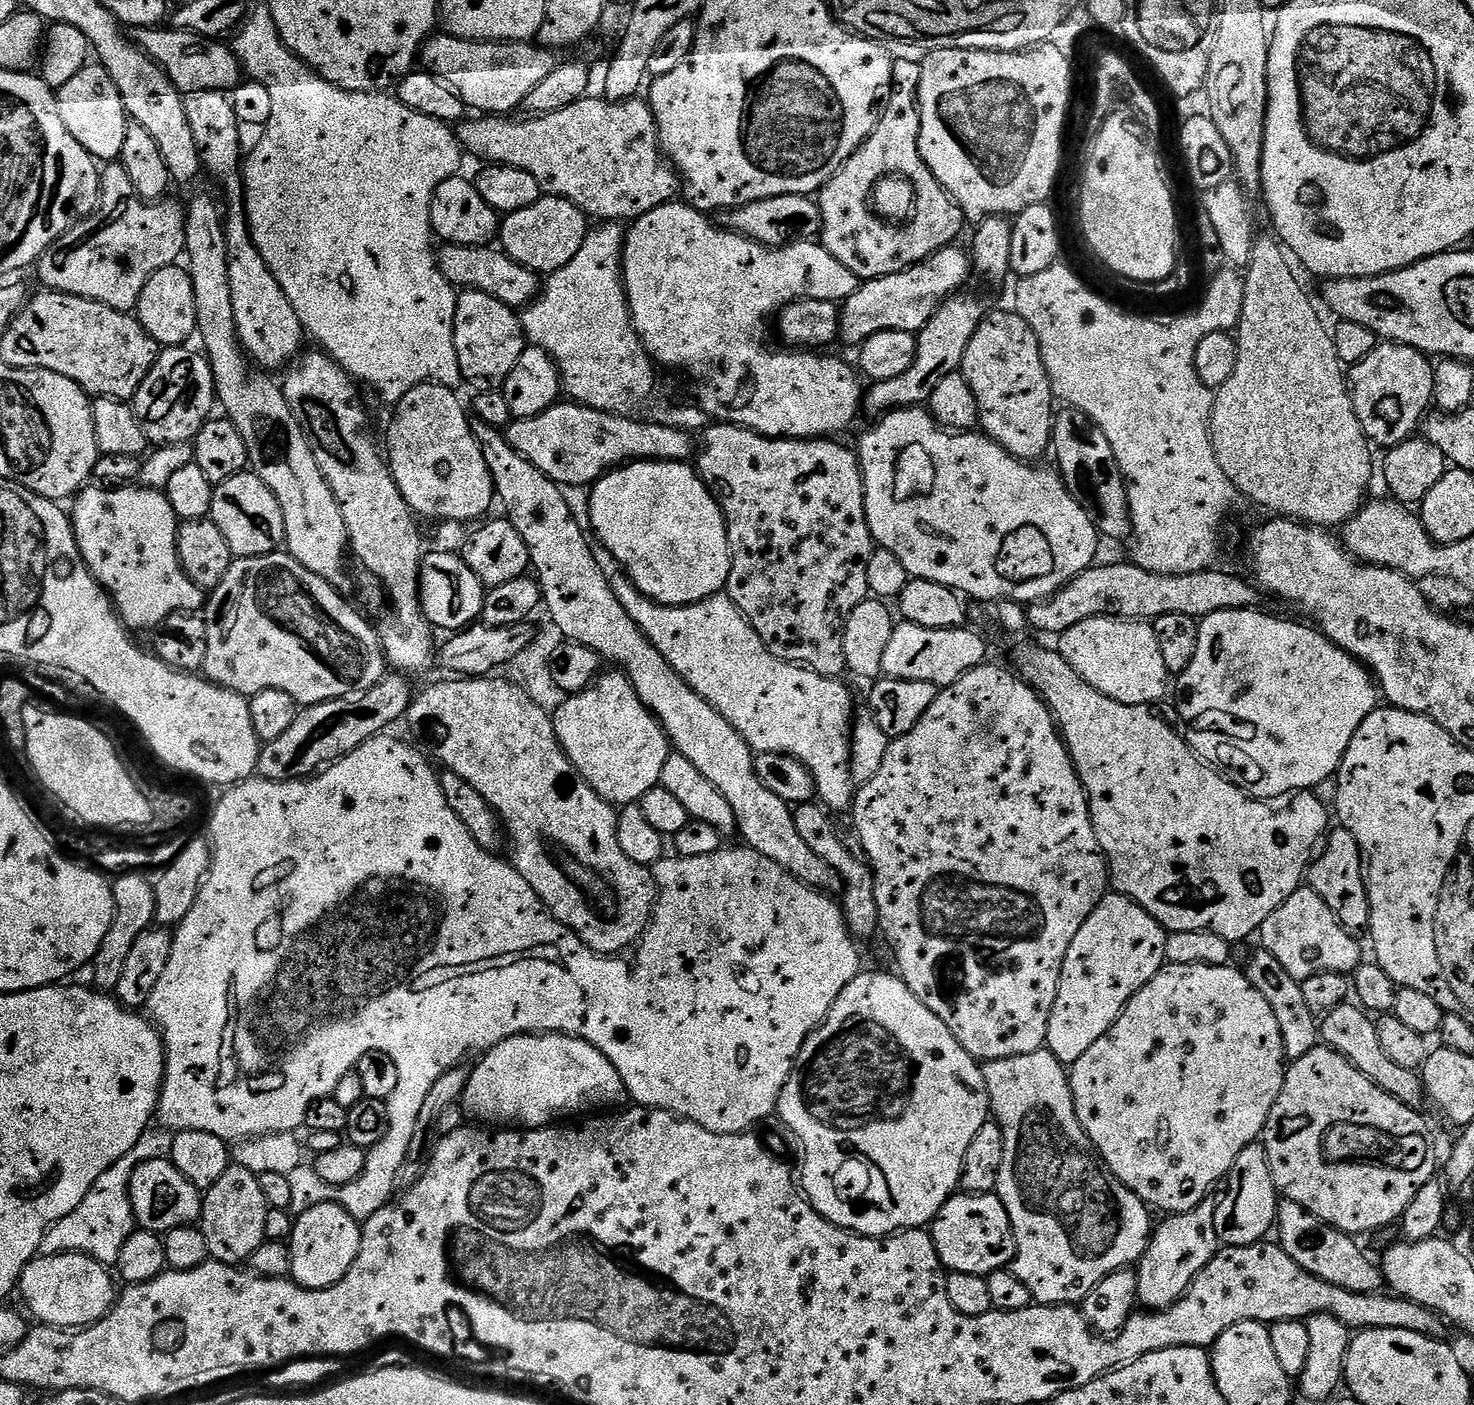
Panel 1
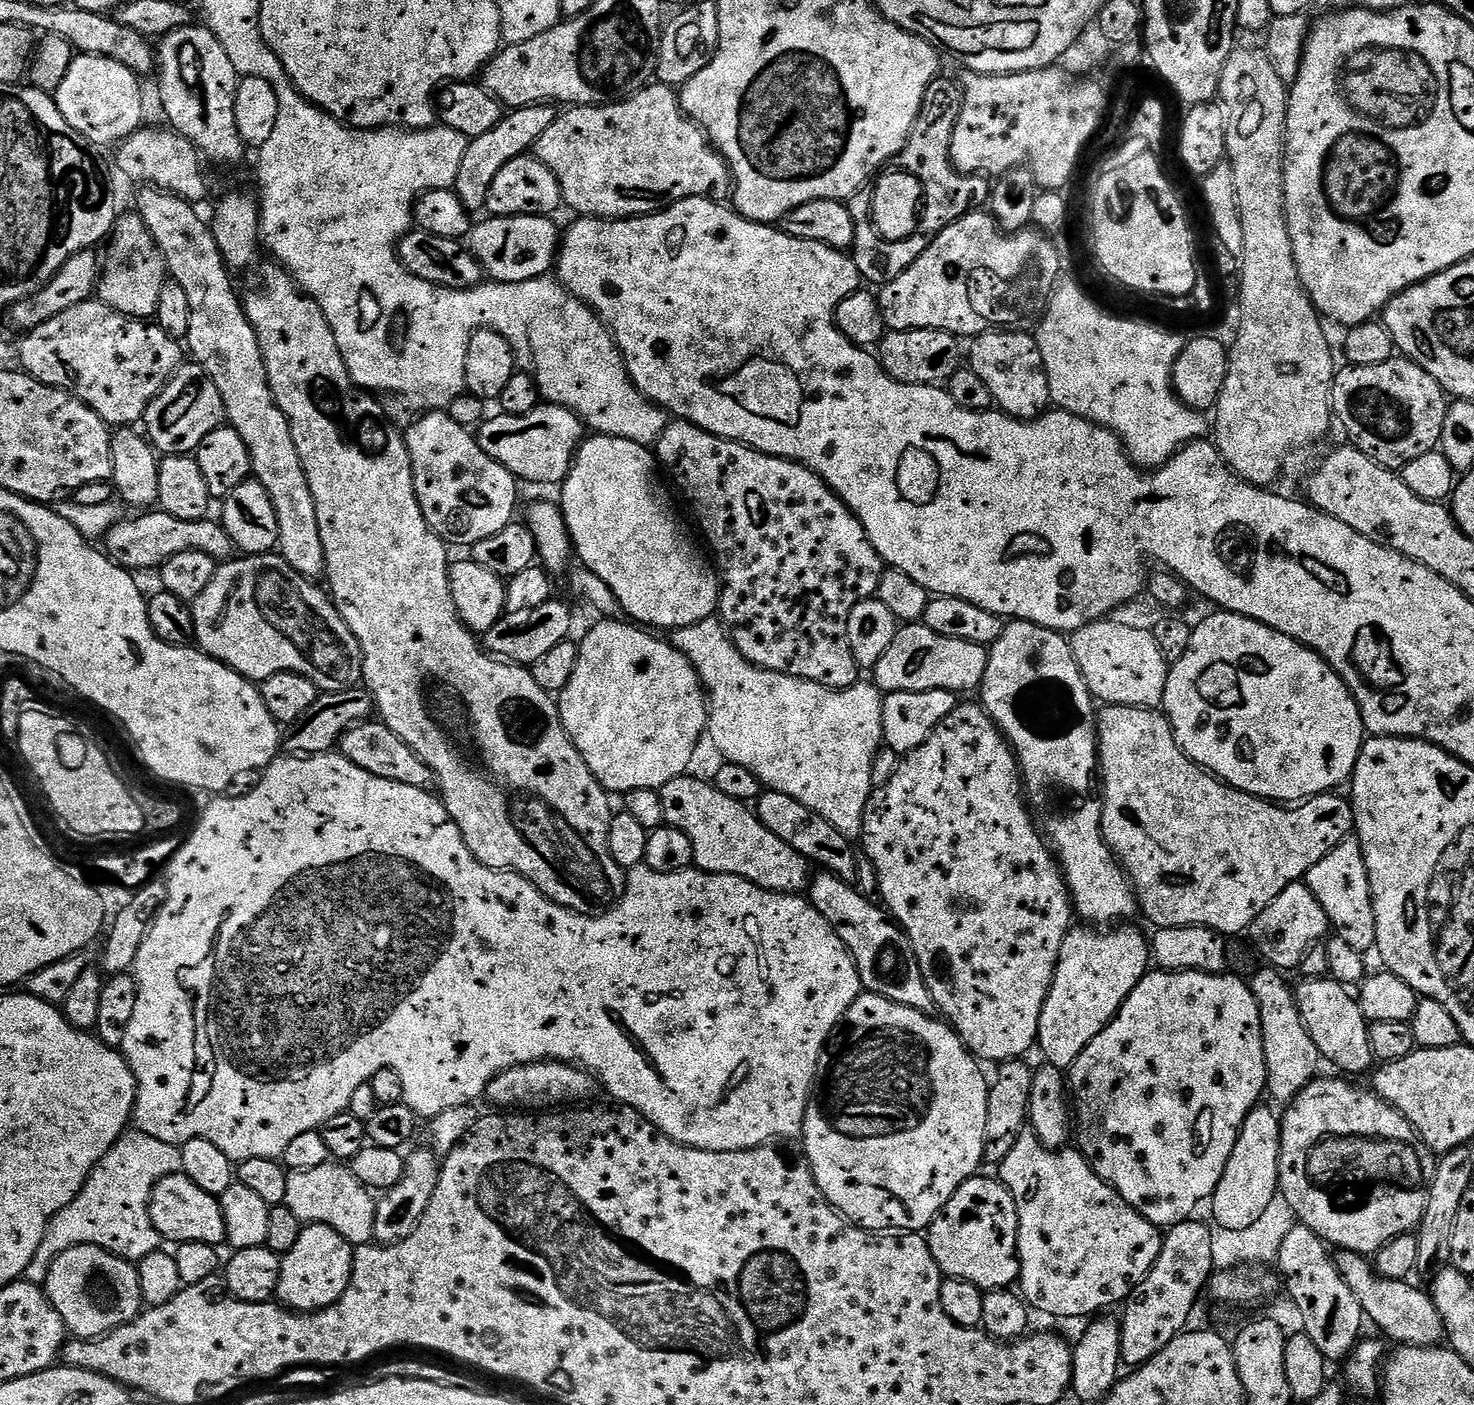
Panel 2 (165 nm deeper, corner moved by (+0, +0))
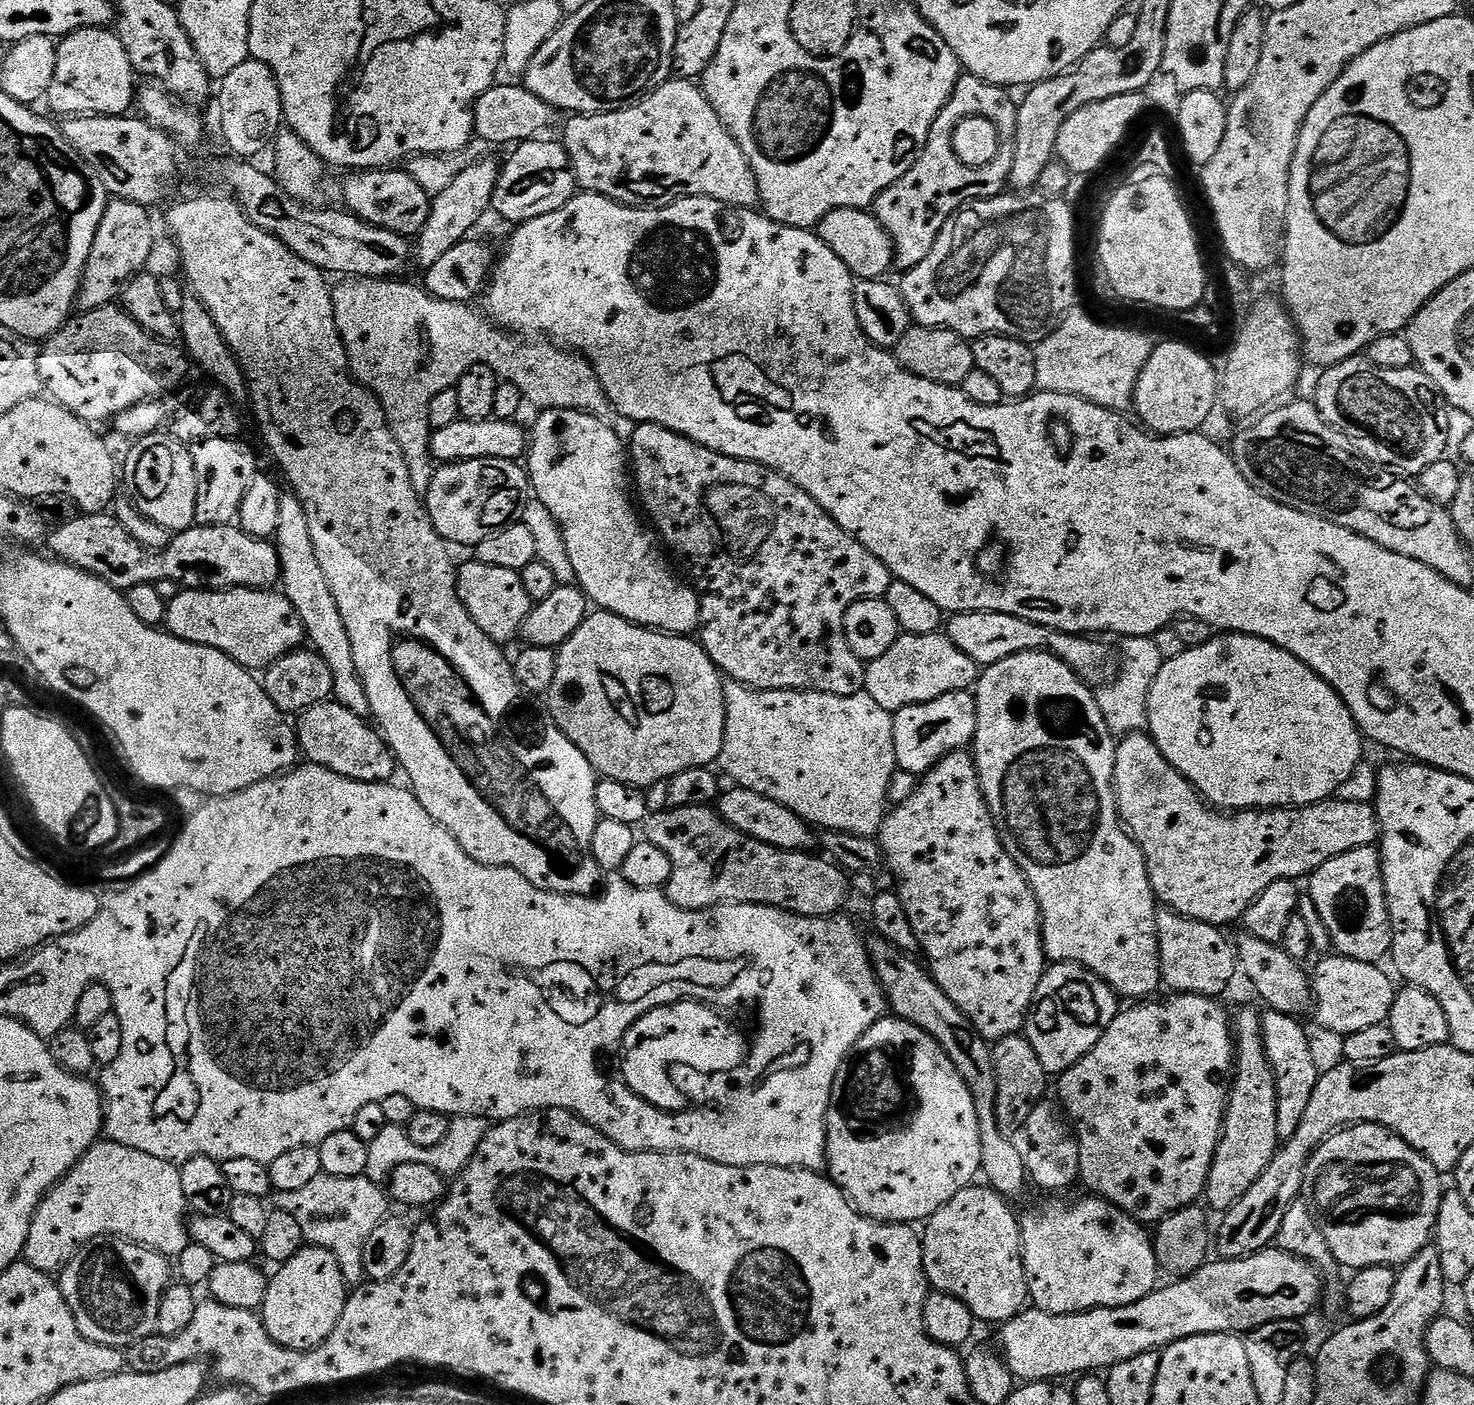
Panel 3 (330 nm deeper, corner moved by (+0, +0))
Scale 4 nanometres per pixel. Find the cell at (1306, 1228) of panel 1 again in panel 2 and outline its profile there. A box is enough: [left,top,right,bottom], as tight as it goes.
[1334,1250,1445,1348]

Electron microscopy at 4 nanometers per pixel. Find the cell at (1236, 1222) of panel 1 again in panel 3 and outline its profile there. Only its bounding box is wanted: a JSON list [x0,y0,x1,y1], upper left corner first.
[1203,1008,1282,1214]

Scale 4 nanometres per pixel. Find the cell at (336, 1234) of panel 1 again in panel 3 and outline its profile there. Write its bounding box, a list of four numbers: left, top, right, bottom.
[262,1246,350,1352]

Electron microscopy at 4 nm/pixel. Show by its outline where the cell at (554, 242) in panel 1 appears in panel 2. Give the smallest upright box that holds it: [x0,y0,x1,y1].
[466,216,562,284]

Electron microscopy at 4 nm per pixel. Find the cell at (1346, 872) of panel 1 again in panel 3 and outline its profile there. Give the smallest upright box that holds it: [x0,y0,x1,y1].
[1307,847,1392,964]

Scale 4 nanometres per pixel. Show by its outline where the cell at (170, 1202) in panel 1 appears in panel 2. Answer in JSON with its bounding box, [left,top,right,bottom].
[150,1171,226,1246]

